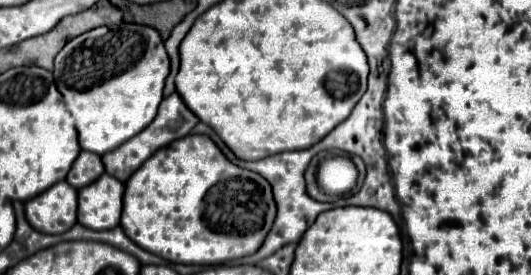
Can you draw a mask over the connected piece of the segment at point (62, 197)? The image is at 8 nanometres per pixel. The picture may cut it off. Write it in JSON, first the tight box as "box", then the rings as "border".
{"box":[25,182,77,234],"border":[[[57,182],[25,204],[25,216],[43,234],[63,234],[77,222],[77,190]]]}

